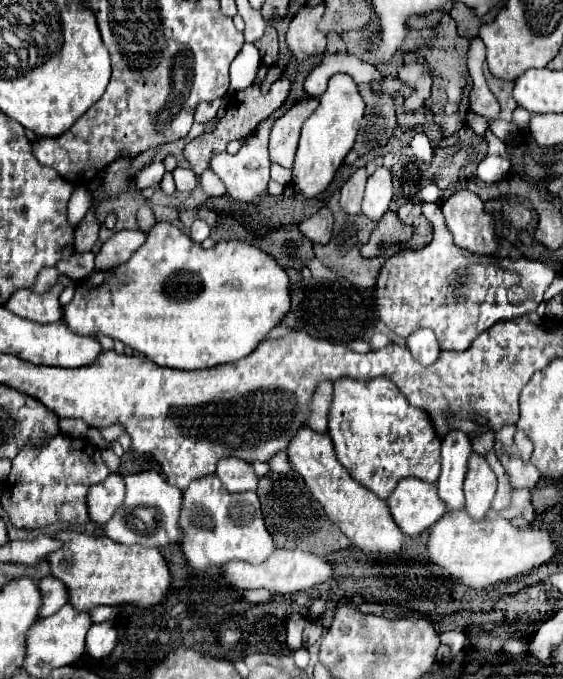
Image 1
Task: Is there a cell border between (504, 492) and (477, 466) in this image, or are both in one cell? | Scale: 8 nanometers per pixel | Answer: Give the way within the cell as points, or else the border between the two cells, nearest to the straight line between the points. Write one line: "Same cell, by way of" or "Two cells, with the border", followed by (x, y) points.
Two cells, with the border (486, 457), (490, 468), (494, 471), (497, 478), (497, 490), (491, 503), (491, 512)

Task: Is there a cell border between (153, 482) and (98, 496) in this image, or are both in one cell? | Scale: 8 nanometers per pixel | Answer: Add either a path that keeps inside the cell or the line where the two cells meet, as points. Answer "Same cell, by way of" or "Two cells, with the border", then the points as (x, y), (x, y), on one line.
Two cells, with the border (97, 528), (106, 524), (114, 515), (114, 512), (117, 511), (118, 506), (124, 501), (125, 484), (123, 477)

